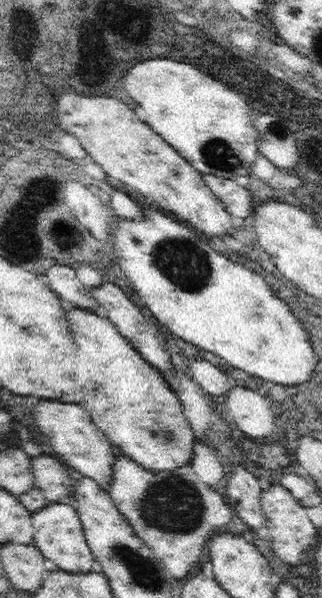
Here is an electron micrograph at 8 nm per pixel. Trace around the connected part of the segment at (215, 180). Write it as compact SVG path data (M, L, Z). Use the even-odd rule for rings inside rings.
M203 176L206 186L222 201L231 216L246 220L255 213L257 207L254 196L248 189L241 187L234 180L226 180L218 176Z

